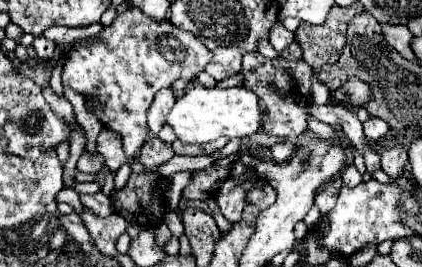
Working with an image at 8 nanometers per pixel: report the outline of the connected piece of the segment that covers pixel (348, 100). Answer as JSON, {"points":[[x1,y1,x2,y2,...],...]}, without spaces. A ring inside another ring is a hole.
{"points":[[350,79,350,83,346,83,342,89,332,91,332,101,344,103,356,109,362,107,368,99,370,99,370,87,358,79]]}

